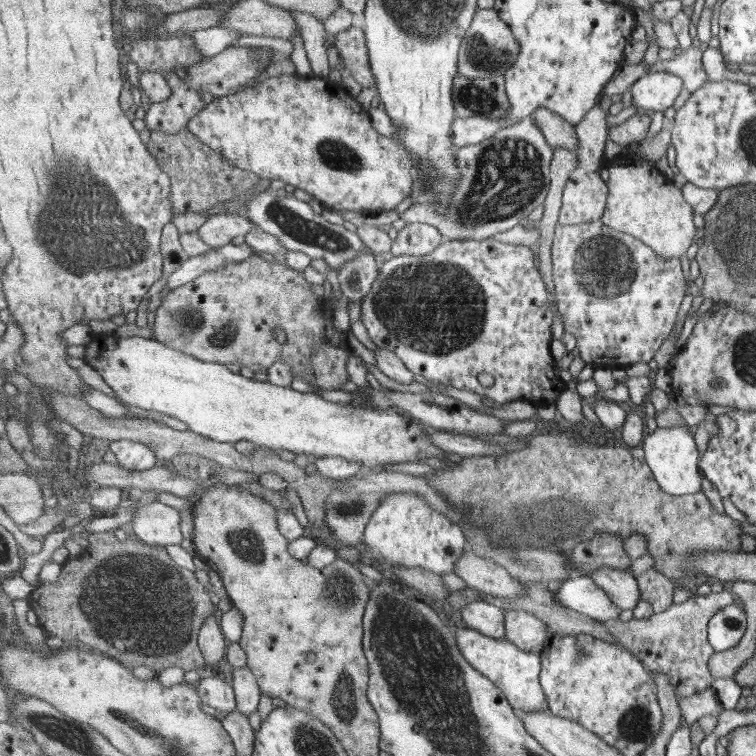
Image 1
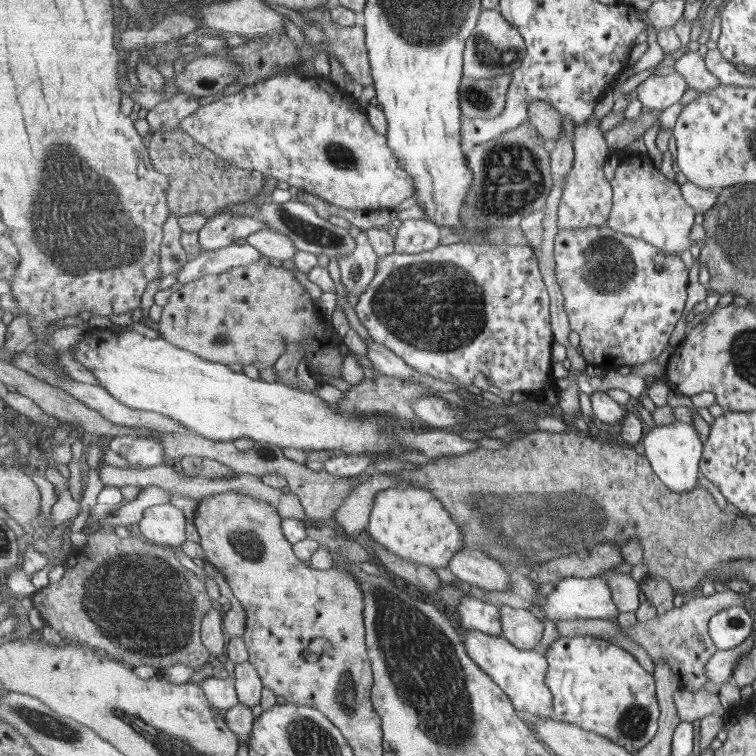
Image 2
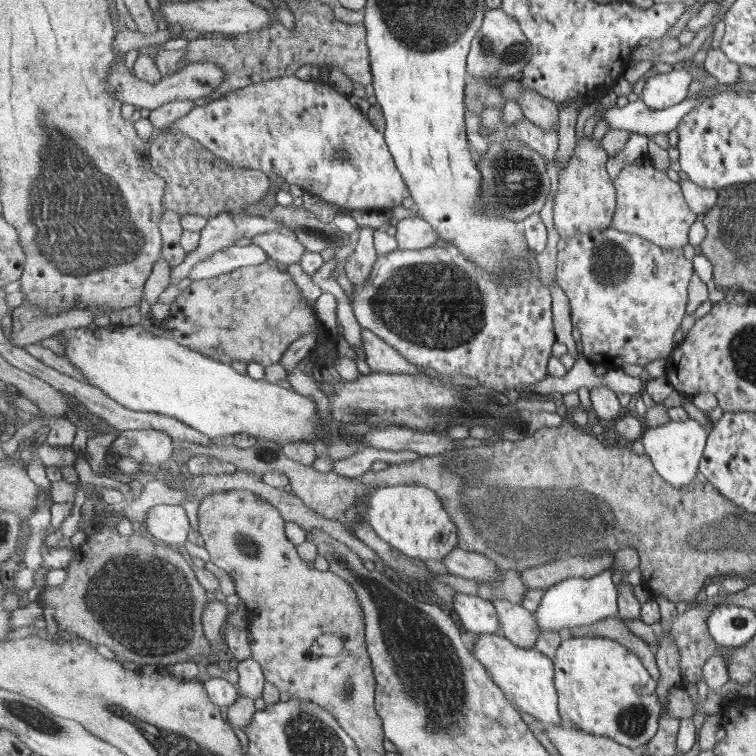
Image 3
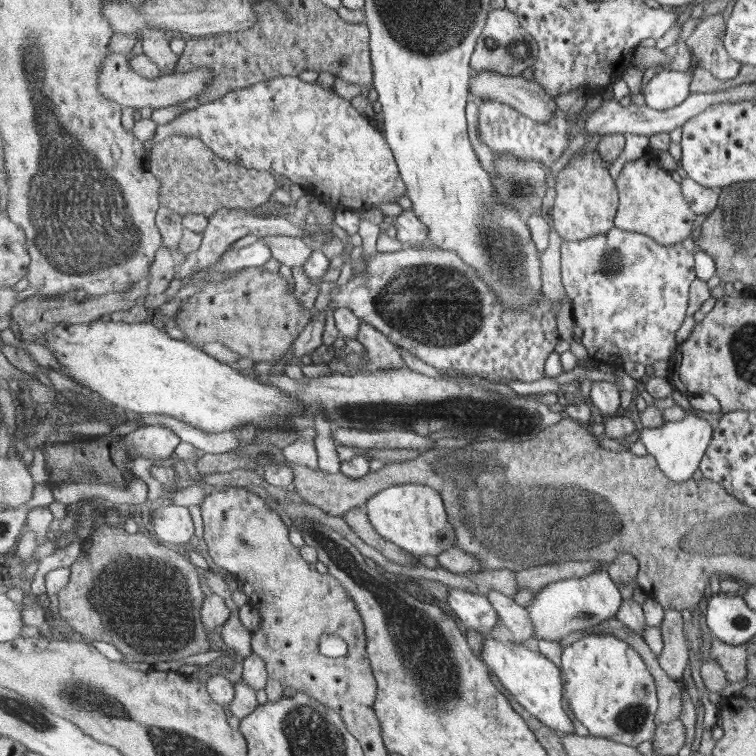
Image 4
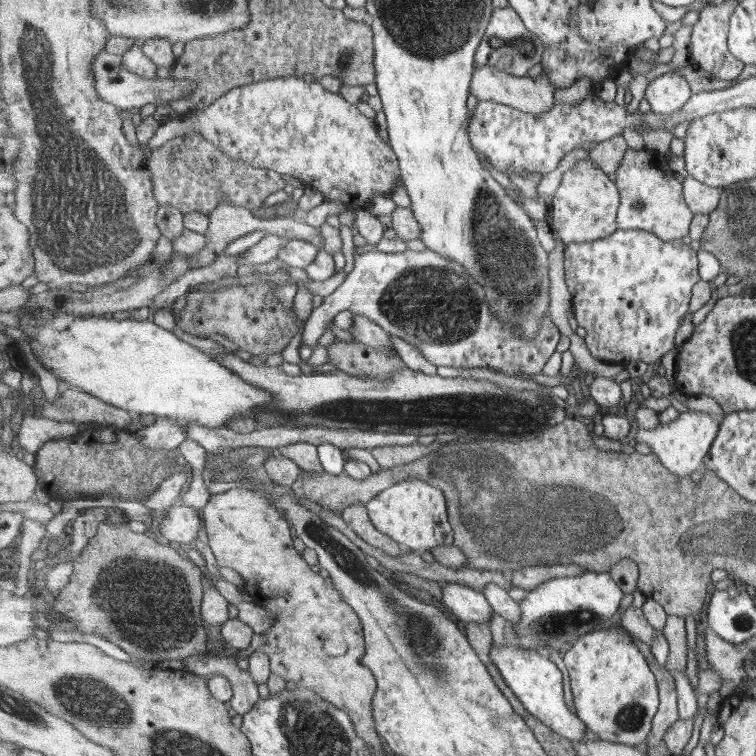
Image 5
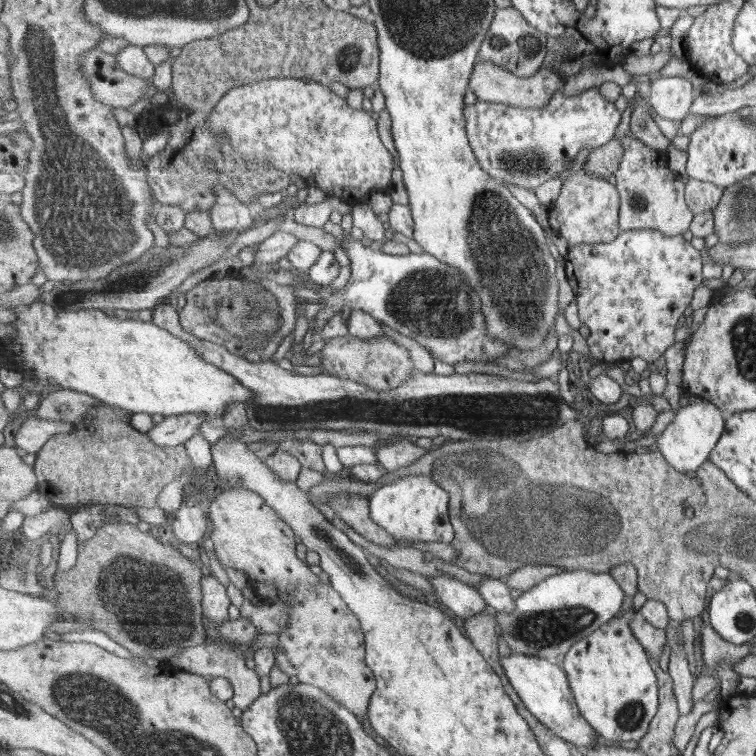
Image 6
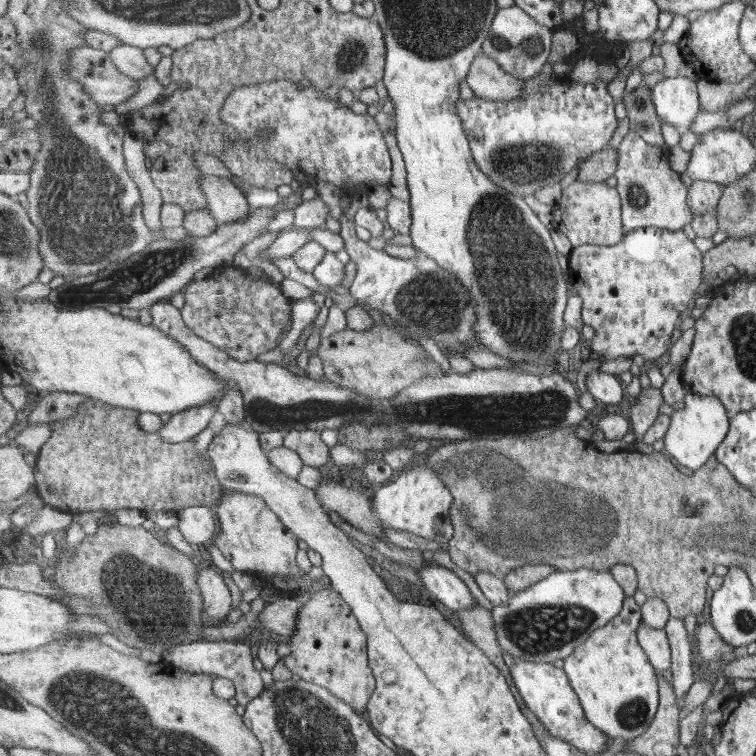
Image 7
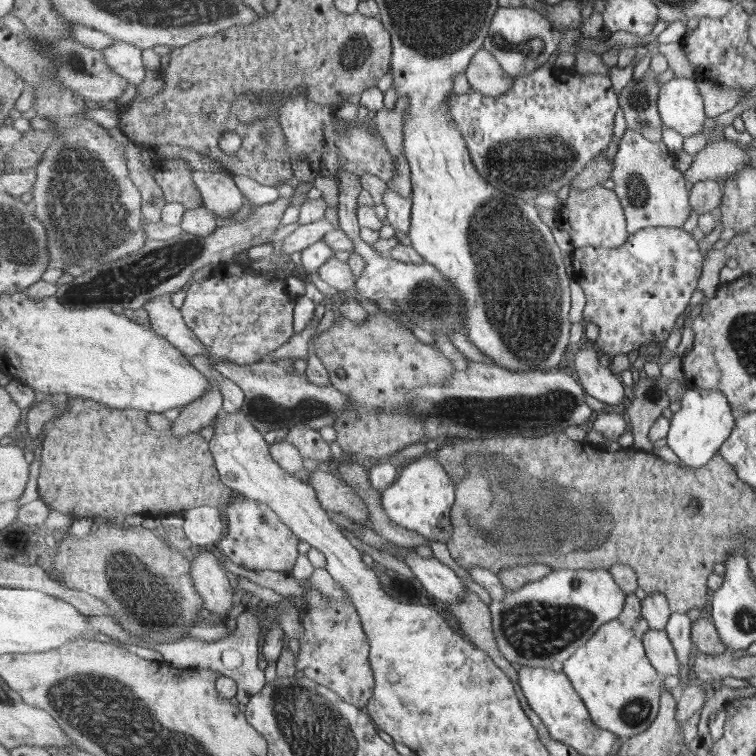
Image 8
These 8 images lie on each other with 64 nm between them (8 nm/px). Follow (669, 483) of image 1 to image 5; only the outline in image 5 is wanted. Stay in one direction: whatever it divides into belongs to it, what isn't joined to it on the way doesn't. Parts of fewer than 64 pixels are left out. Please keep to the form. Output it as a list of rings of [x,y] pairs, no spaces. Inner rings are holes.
[[[691,409],[680,413],[679,418],[669,424],[653,429],[638,427],[633,442],[646,443],[670,471],[680,477],[689,477],[689,474],[701,471],[706,456],[710,454],[711,447],[718,438],[720,425],[721,419],[713,413]]]

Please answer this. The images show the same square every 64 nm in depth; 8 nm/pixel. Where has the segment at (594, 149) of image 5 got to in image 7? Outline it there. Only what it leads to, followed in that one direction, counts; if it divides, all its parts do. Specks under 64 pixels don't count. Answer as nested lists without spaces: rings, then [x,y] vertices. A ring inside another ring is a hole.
[[[604,148],[582,163],[577,180],[581,183],[605,183],[617,172],[618,162],[618,149]]]

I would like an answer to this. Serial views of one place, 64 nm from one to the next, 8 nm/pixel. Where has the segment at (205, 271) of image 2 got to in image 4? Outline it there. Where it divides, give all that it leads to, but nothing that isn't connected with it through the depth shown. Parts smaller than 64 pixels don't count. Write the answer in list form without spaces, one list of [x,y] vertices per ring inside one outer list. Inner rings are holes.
[[[261,238],[242,249],[229,249],[211,265],[215,272],[237,272],[249,267],[261,267],[273,257],[271,247]]]

